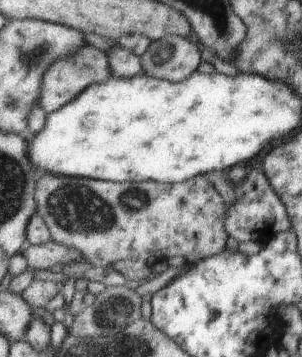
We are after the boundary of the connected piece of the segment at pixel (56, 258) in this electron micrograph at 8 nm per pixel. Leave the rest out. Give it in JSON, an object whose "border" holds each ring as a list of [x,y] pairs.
{"border":[[[54,240],[47,244],[27,245],[21,250],[28,266],[37,270],[49,270],[55,264],[71,264],[84,260],[77,249],[56,243]]]}

